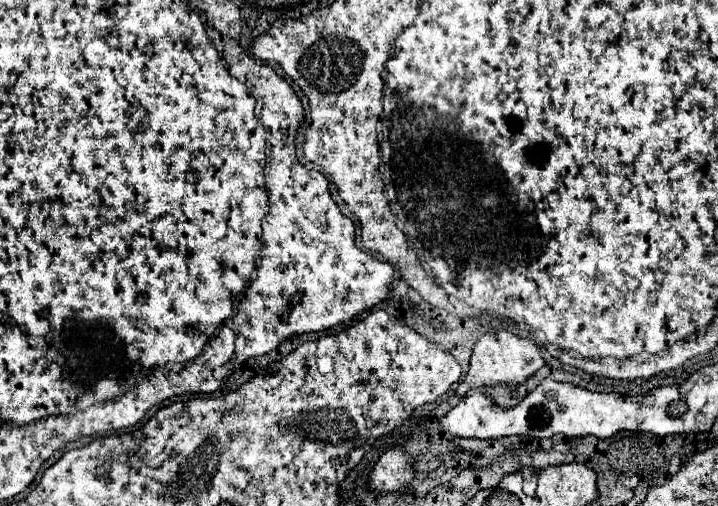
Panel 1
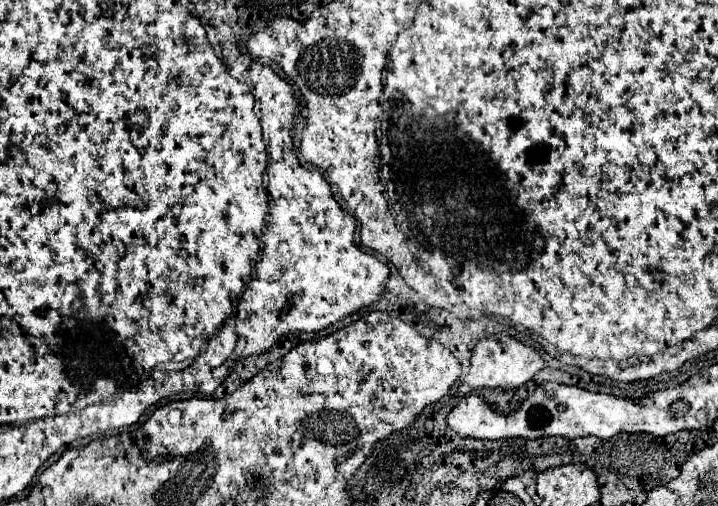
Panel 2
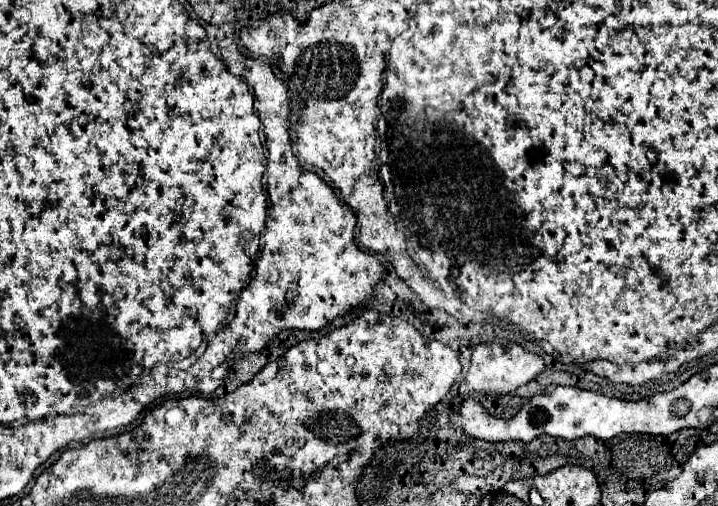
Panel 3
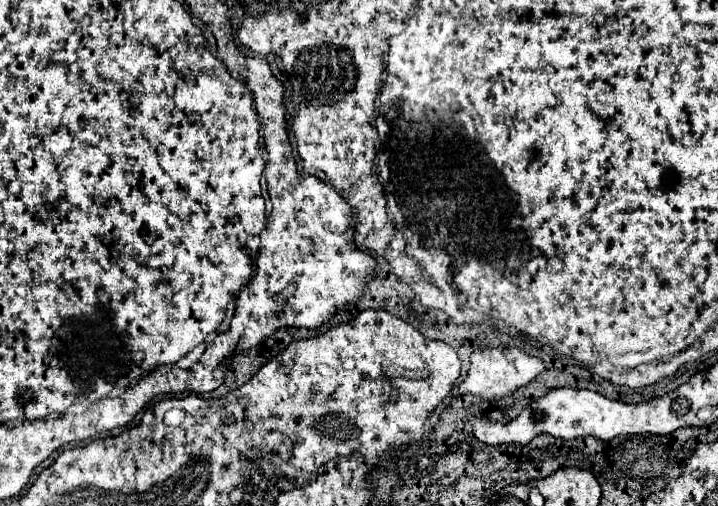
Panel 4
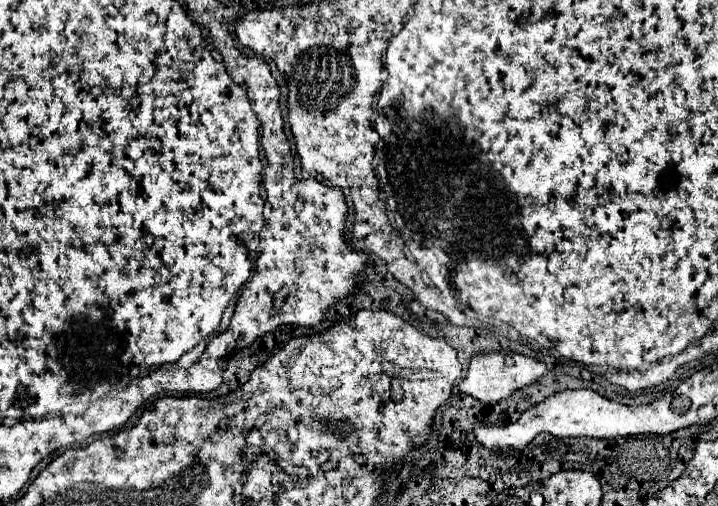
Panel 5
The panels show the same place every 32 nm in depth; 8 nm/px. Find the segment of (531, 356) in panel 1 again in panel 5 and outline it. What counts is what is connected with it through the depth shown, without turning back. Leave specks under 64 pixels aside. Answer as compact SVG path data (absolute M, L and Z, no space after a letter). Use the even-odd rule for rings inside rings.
M488 352L488 354L476 354L472 360L470 360L470 368L468 368L468 374L466 378L460 382L460 392L462 394L468 394L484 404L498 404L506 398L512 396L512 392L520 390L520 388L526 388L534 382L538 382L544 374L546 374L546 366L540 364L538 360L534 358L528 358L528 356L522 356L518 352L512 352L512 354L502 354L502 352Z

